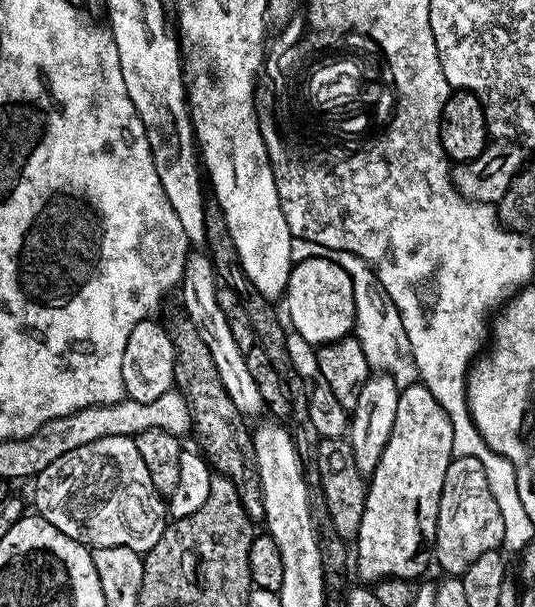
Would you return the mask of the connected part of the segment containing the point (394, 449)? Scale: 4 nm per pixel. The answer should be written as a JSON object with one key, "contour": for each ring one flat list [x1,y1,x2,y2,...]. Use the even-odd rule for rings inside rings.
{"contour":[[420,383,402,388,399,407,395,407,395,427,391,427,391,439,387,439,387,447,383,447,383,455,367,481,363,523,359,523,355,538,355,561,357,557,357,573,362,582,376,583,384,577,417,579,431,565,443,475,447,475,447,467,454,456,451,419,447,419,447,411,439,407,439,399,435,399,435,395,431,395,431,391]]}

